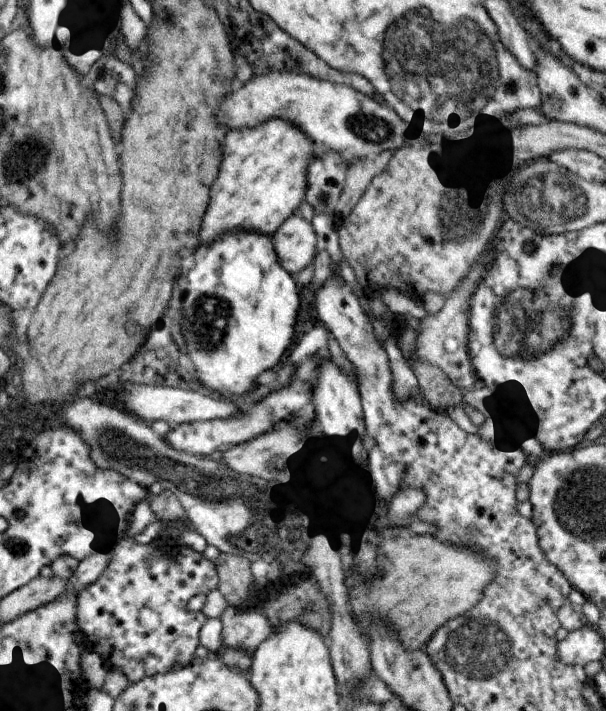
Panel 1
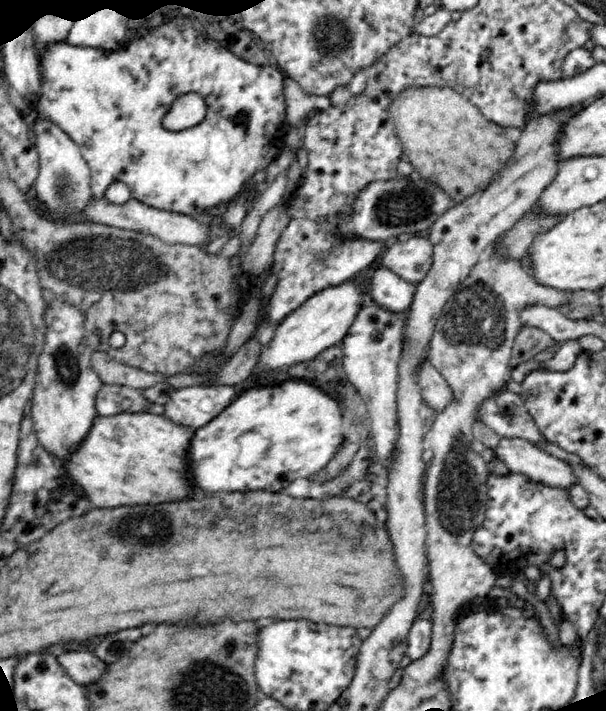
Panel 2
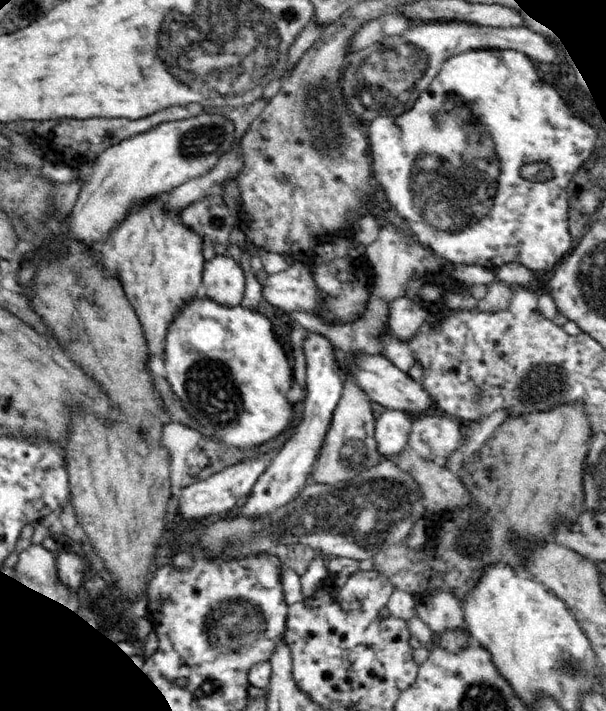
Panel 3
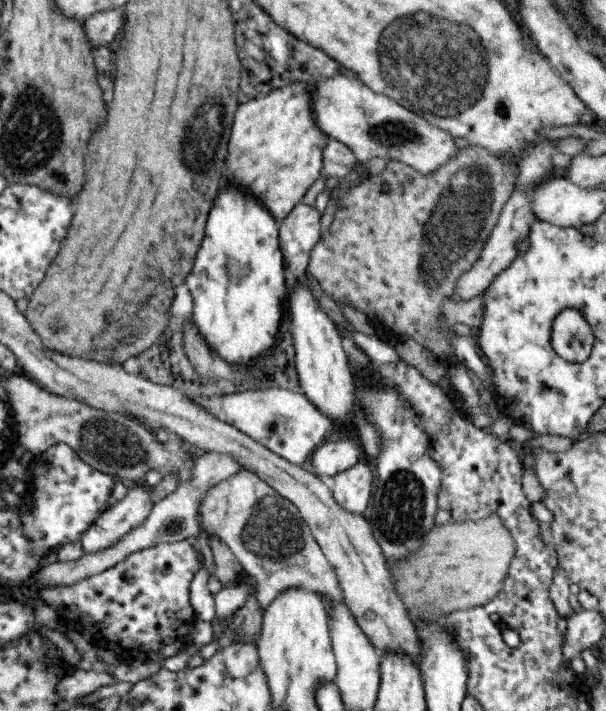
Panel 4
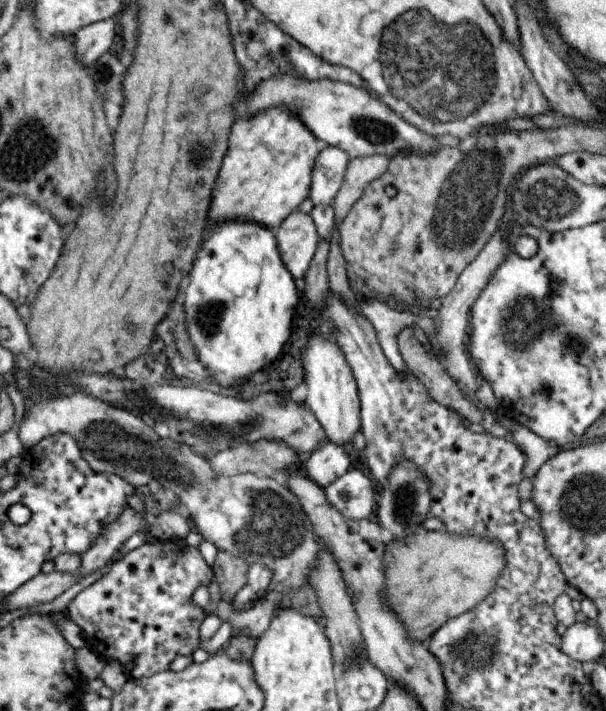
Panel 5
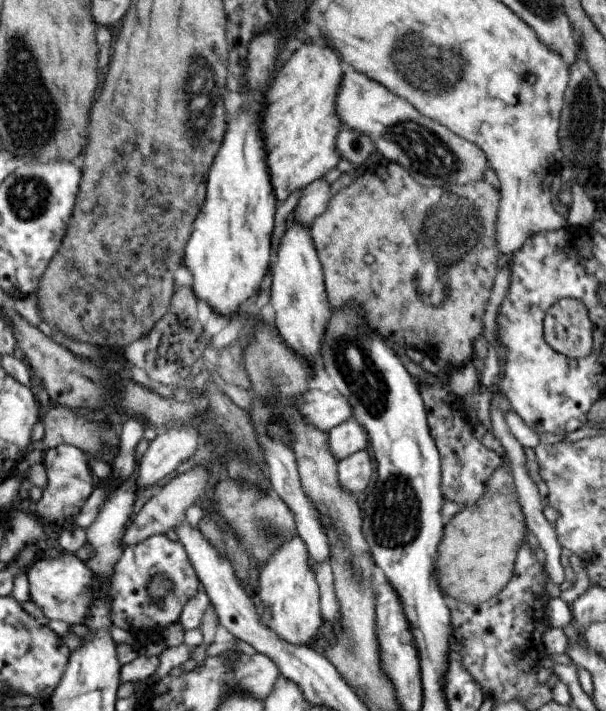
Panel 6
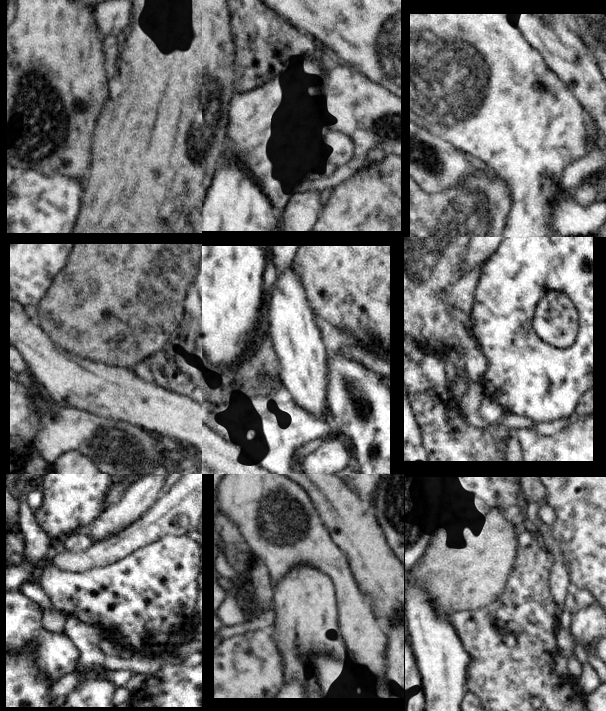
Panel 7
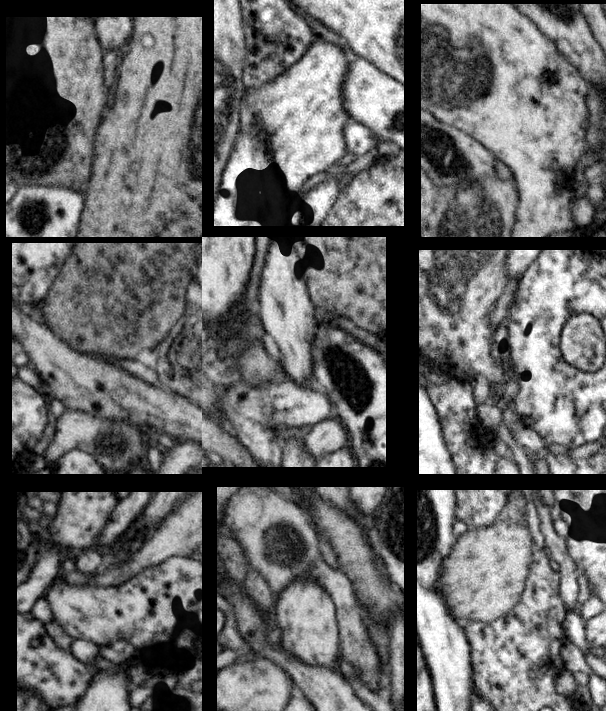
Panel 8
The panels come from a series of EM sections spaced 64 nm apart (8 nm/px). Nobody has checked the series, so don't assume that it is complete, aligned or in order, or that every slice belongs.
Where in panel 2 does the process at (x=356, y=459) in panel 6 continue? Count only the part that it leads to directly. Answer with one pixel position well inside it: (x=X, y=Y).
(x=411, y=259)

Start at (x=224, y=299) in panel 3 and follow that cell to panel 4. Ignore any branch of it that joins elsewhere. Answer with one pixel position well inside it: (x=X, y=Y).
(x=301, y=229)

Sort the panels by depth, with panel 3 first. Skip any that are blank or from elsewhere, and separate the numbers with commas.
3, 1, 5, 2, 4, 7, 8, 6

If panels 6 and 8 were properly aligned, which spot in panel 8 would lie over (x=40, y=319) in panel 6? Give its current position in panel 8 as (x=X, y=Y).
(x=52, y=324)

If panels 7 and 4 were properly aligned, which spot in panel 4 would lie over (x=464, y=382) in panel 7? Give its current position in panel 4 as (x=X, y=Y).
(x=478, y=395)

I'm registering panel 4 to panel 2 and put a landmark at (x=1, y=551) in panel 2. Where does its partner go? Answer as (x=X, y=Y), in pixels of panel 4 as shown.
(x=236, y=2)

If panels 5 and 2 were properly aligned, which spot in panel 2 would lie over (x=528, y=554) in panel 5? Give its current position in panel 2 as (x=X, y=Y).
(x=402, y=72)

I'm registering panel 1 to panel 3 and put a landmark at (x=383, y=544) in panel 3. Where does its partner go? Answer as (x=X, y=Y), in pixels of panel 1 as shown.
(x=241, y=551)

